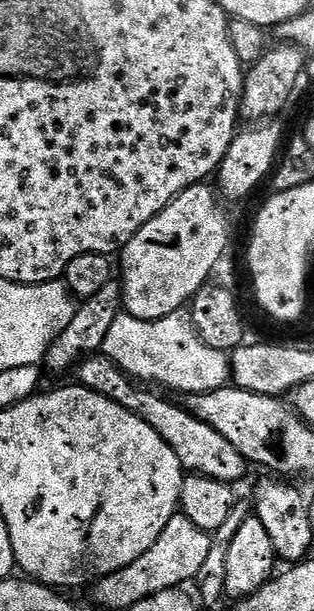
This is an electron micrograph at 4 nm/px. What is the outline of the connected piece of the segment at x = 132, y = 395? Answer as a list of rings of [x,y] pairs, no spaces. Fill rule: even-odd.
[[[104,357],[86,358],[76,368],[75,375],[81,378],[78,379],[80,386],[100,395],[106,395],[109,399],[114,399],[116,403],[123,405],[123,409],[127,409],[139,416],[143,421],[147,421],[151,425],[151,429],[155,429],[155,433],[159,433],[159,437],[163,437],[163,441],[167,441],[167,445],[171,445],[171,453],[175,453],[175,457],[179,457],[182,472],[211,477],[215,481],[223,481],[230,485],[237,485],[237,482],[244,477],[247,464],[243,453],[239,453],[239,449],[235,449],[235,445],[231,445],[231,441],[227,441],[227,437],[223,437],[223,433],[219,433],[215,429],[211,429],[211,425],[199,421],[190,411],[185,410],[184,406],[177,404],[176,407],[171,400],[156,395],[153,392],[156,390],[146,389],[144,386],[138,385],[120,367],[115,366],[111,360]]]

